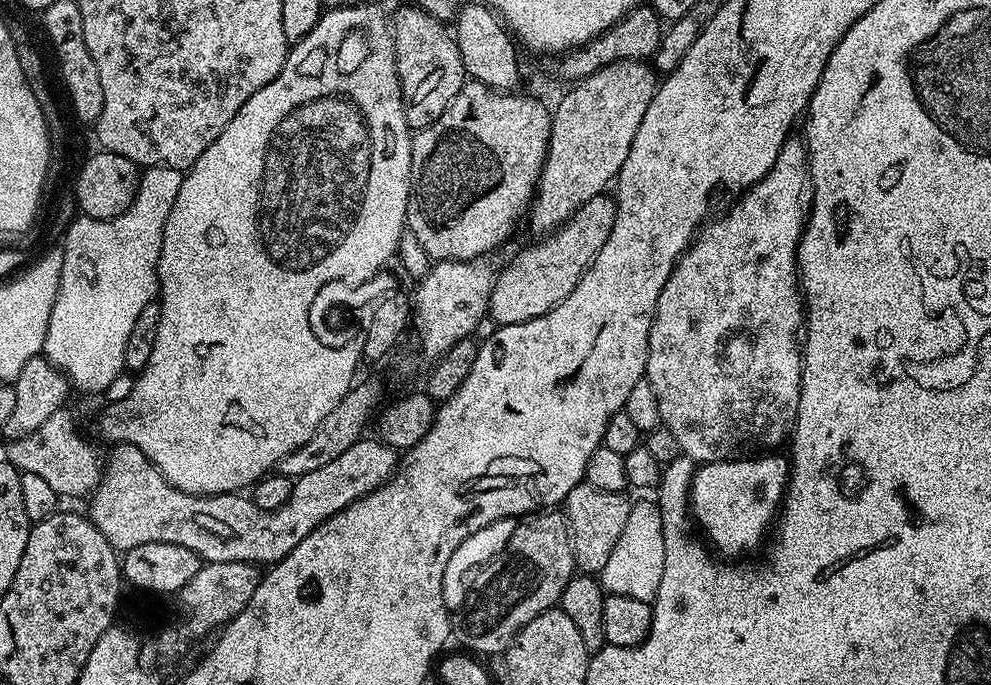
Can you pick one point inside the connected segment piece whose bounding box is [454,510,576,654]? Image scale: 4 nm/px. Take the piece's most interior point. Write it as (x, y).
(528, 577)

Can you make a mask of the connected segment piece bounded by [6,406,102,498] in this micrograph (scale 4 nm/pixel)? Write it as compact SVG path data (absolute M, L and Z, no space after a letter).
M65 406L50 414L34 434L26 434L26 438L18 438L7 445L6 459L19 472L39 474L56 492L57 497L84 496L95 492L100 485L102 475L102 452L95 448L80 433L76 425L76 416Z

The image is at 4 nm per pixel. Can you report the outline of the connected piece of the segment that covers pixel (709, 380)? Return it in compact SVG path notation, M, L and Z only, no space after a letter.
M789 138L782 146L778 158L770 171L743 193L744 196L732 209L728 216L720 216L712 225L709 223L689 244L688 249L680 255L670 278L666 278L666 286L658 294L656 316L650 326L648 339L648 367L646 379L658 397L660 423L674 434L683 455L689 456L697 465L718 462L719 460L735 460L749 454L764 454L776 450L780 443L789 439L796 427L800 387L802 386L802 325L804 323L804 305L798 283L796 251L800 245L800 235L808 222L808 213L812 202L810 177L808 175L808 149L800 138Z

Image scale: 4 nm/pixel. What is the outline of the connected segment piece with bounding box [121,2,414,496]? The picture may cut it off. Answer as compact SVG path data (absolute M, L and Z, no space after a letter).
M353 2L349 8L328 8L321 15L320 21L314 26L314 30L310 30L310 34L306 34L301 40L295 41L289 47L286 62L279 74L274 78L274 82L262 86L262 90L258 90L258 94L254 94L246 102L246 106L242 106L242 110L238 110L238 114L234 114L234 118L230 118L230 126L226 126L226 130L222 130L222 134L218 134L218 138L214 138L214 142L210 142L210 146L206 146L206 150L202 150L202 154L192 163L191 168L184 172L182 190L178 190L178 198L174 198L174 206L170 210L170 218L166 218L166 226L162 234L162 254L158 262L160 317L158 318L158 335L154 338L154 351L150 353L150 362L146 362L144 369L135 377L130 394L121 400L123 406L121 415L123 417L128 416L126 430L130 434L130 444L136 444L138 450L142 450L142 454L146 454L146 458L150 458L150 462L154 462L154 466L160 471L162 478L166 478L166 482L170 482L170 486L195 496L217 496L227 492L239 493L241 490L251 489L257 480L269 475L275 469L278 461L286 458L286 454L298 450L298 446L306 446L306 442L310 442L310 438L314 438L314 430L318 430L318 426L322 426L322 418L326 418L326 414L330 414L330 410L334 410L334 406L338 406L338 402L342 402L345 394L354 387L354 381L357 379L356 367L362 364L361 349L359 347L354 348L355 346L331 348L323 345L311 328L311 303L314 302L315 295L327 283L336 281L353 285L366 283L368 279L374 278L375 275L382 271L388 258L397 253L399 239L408 222L408 199L412 189L413 135L413 129L408 126L406 110L404 109L404 95L398 78L394 38L392 37L392 25L389 17L387 15L384 17L383 10L376 4Z

